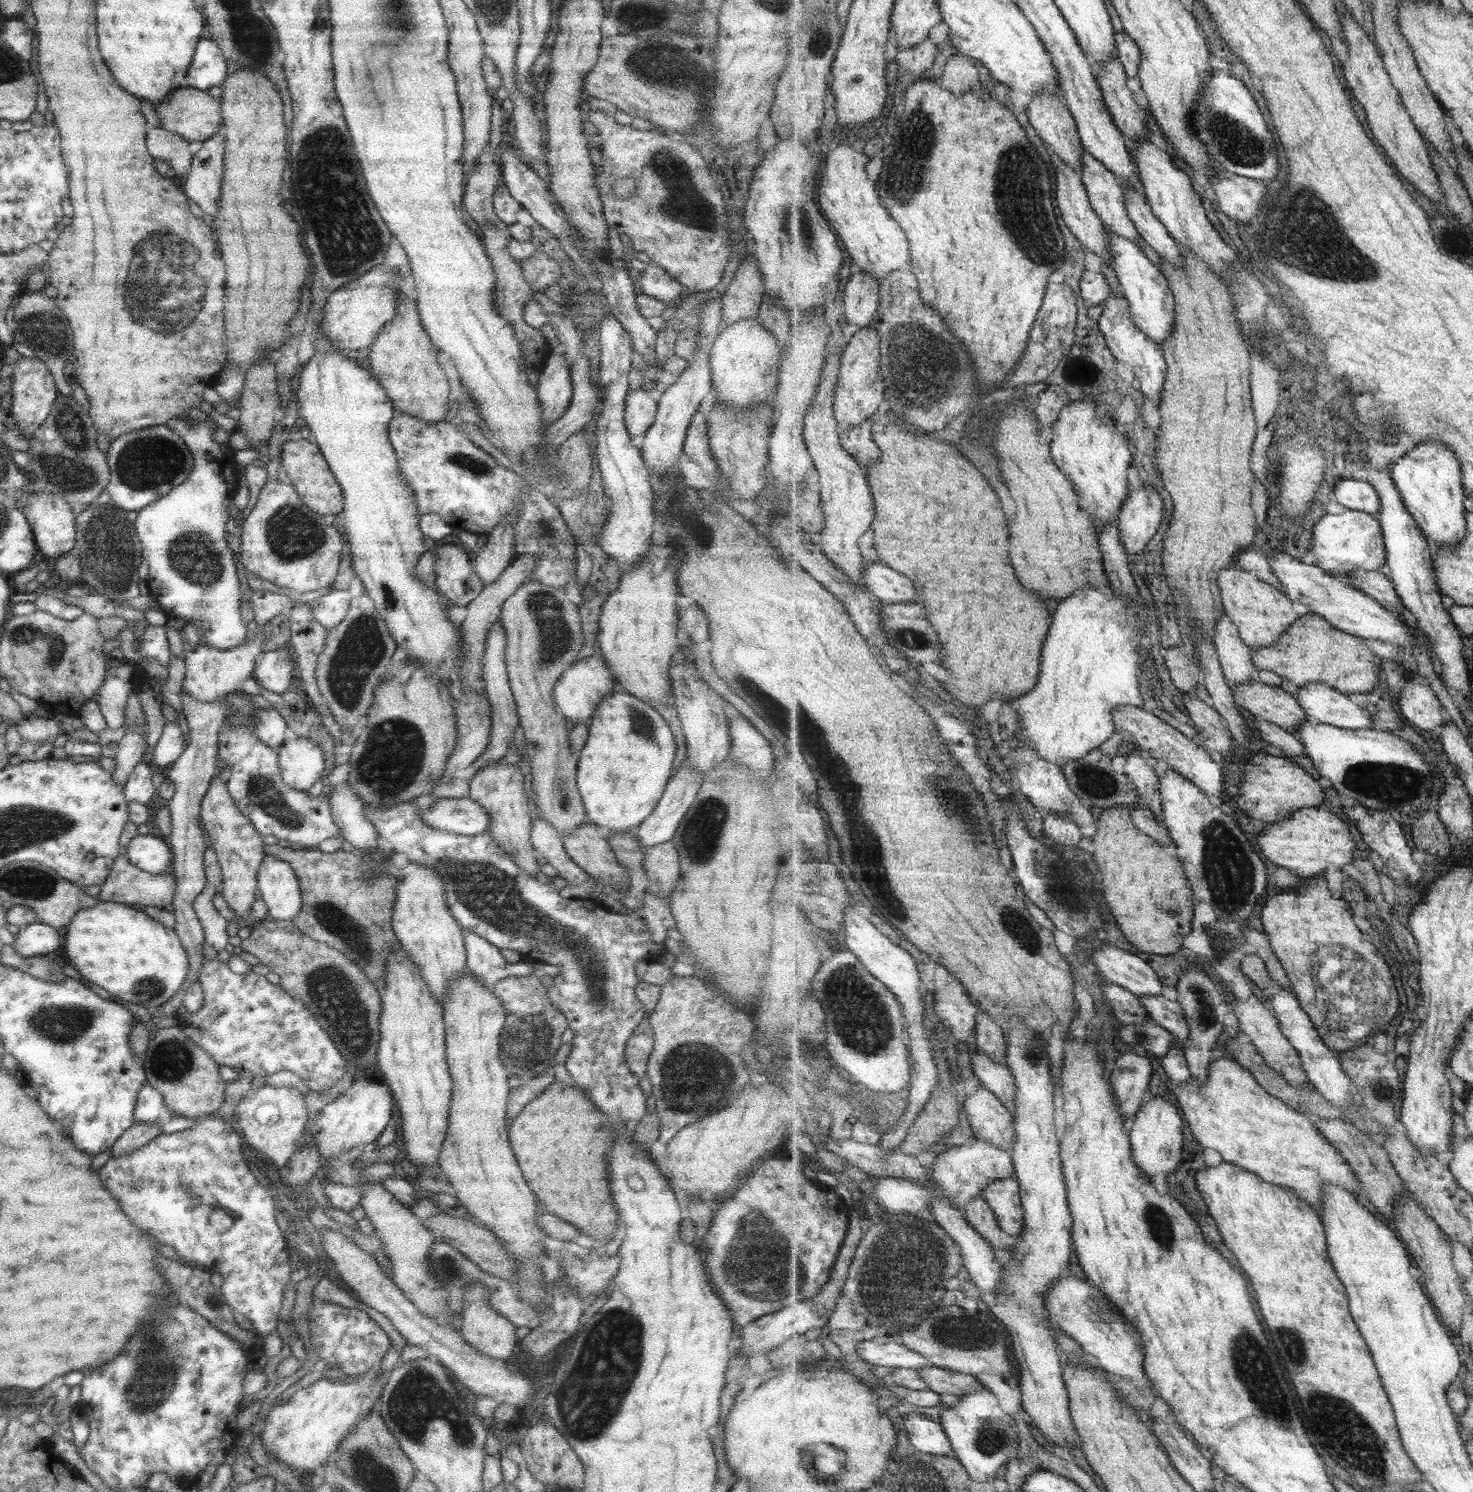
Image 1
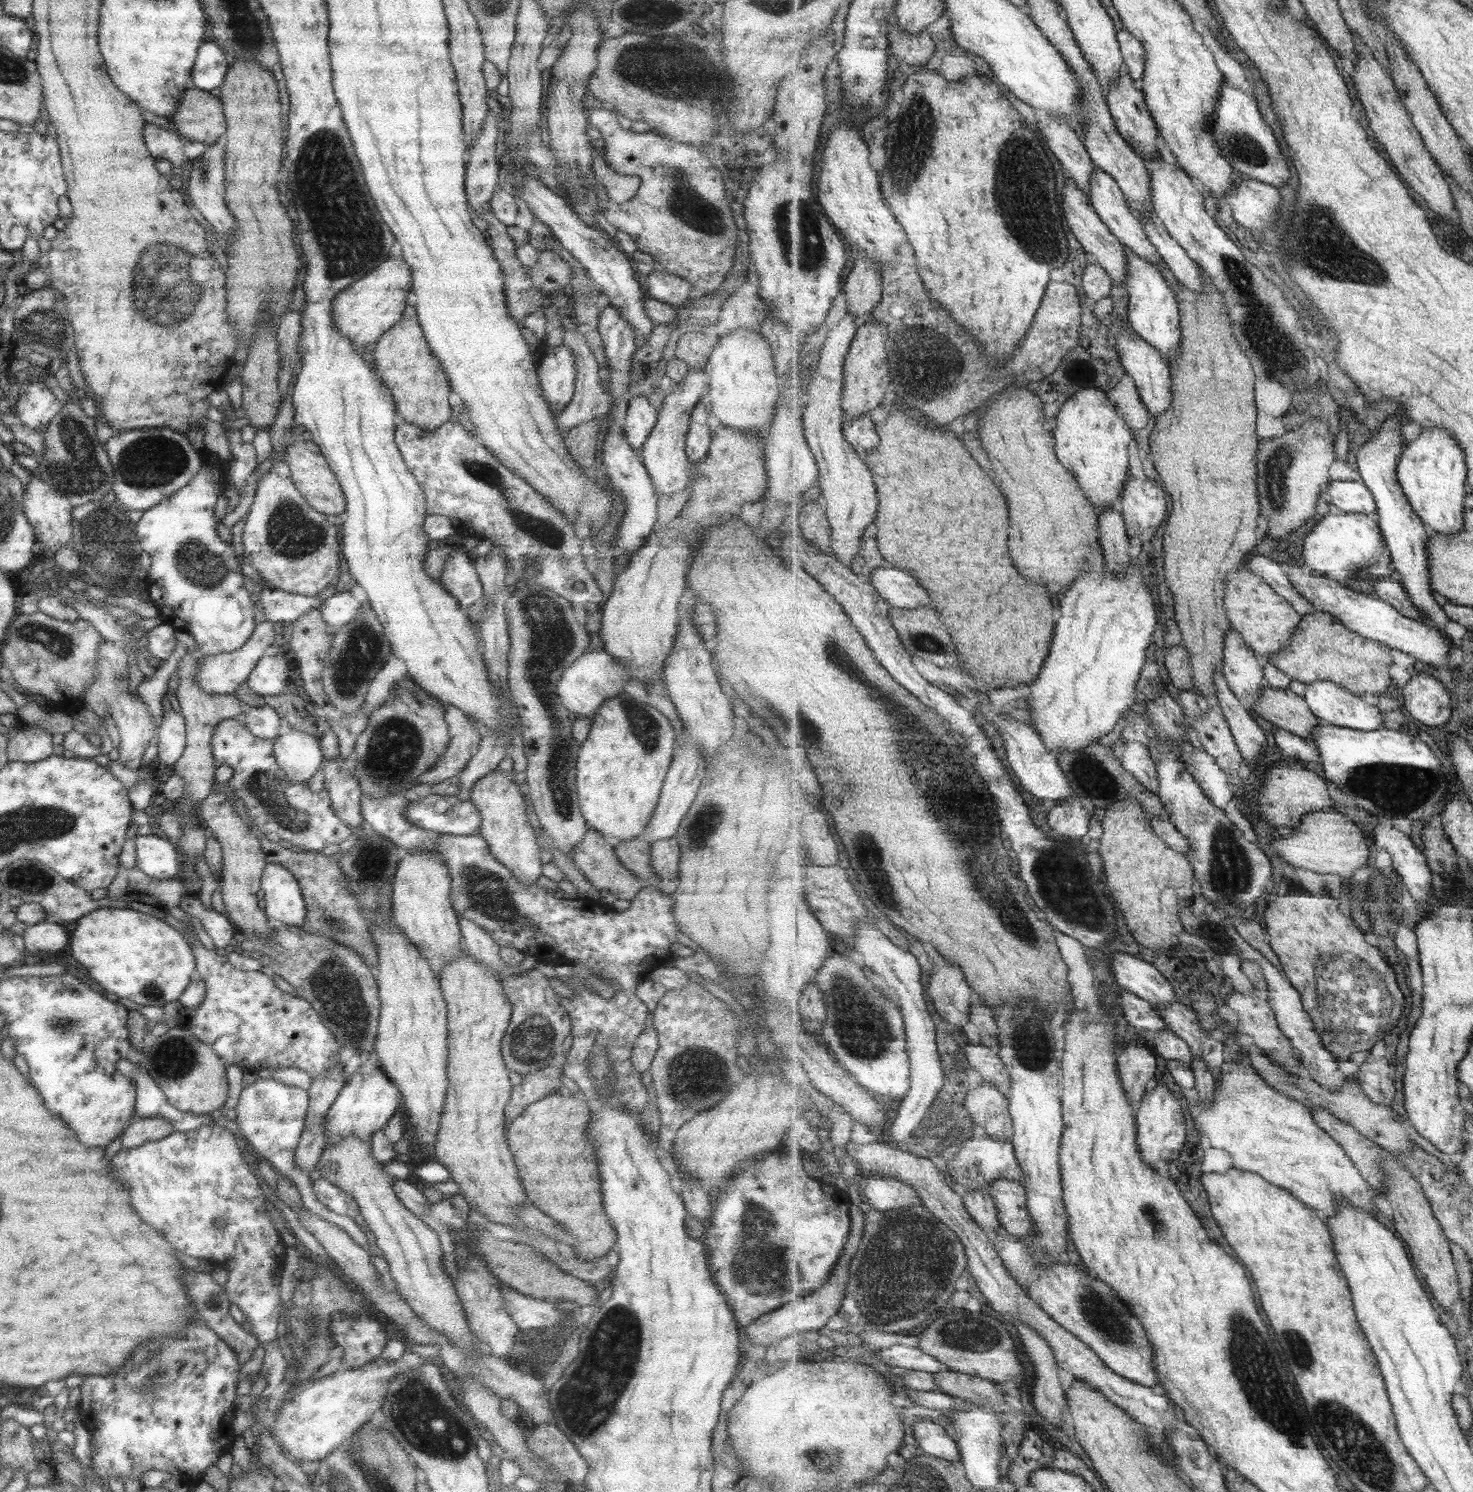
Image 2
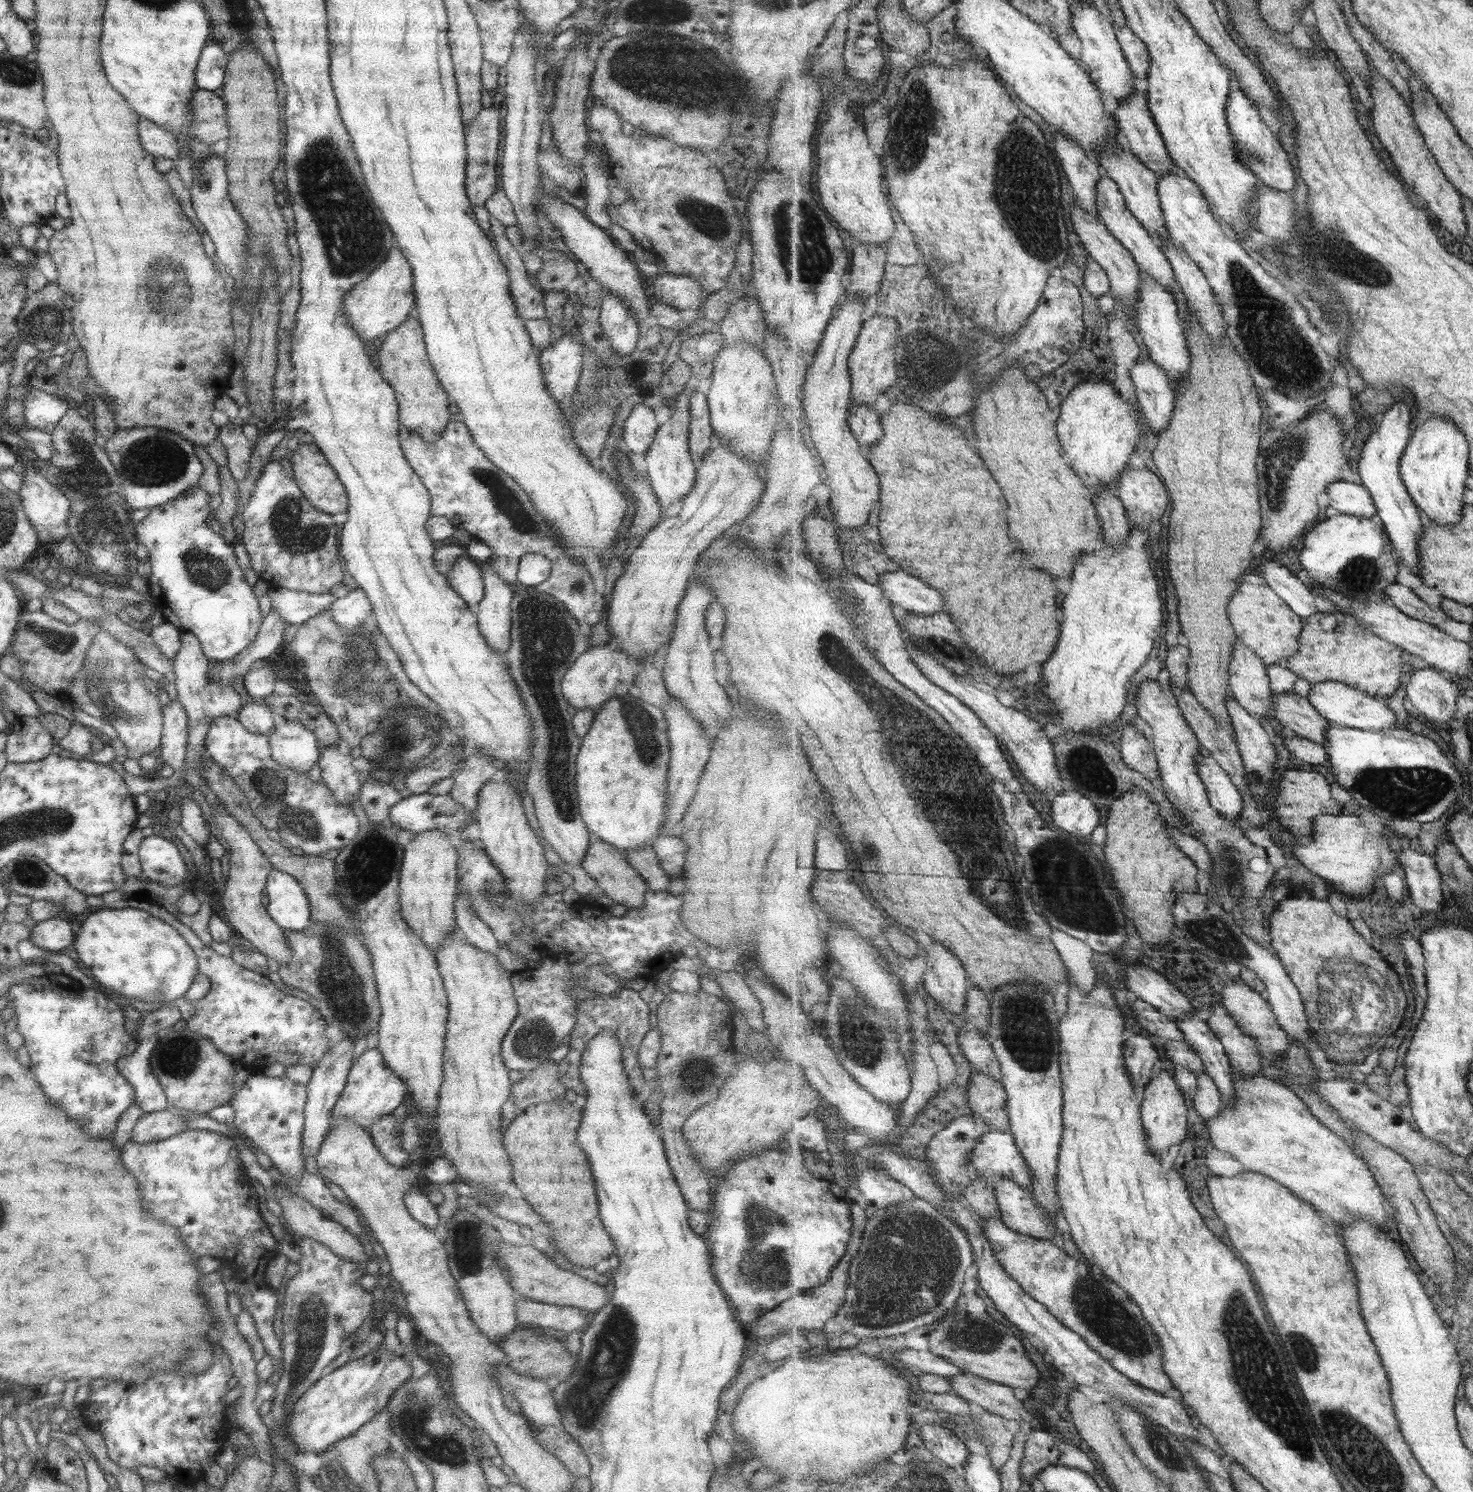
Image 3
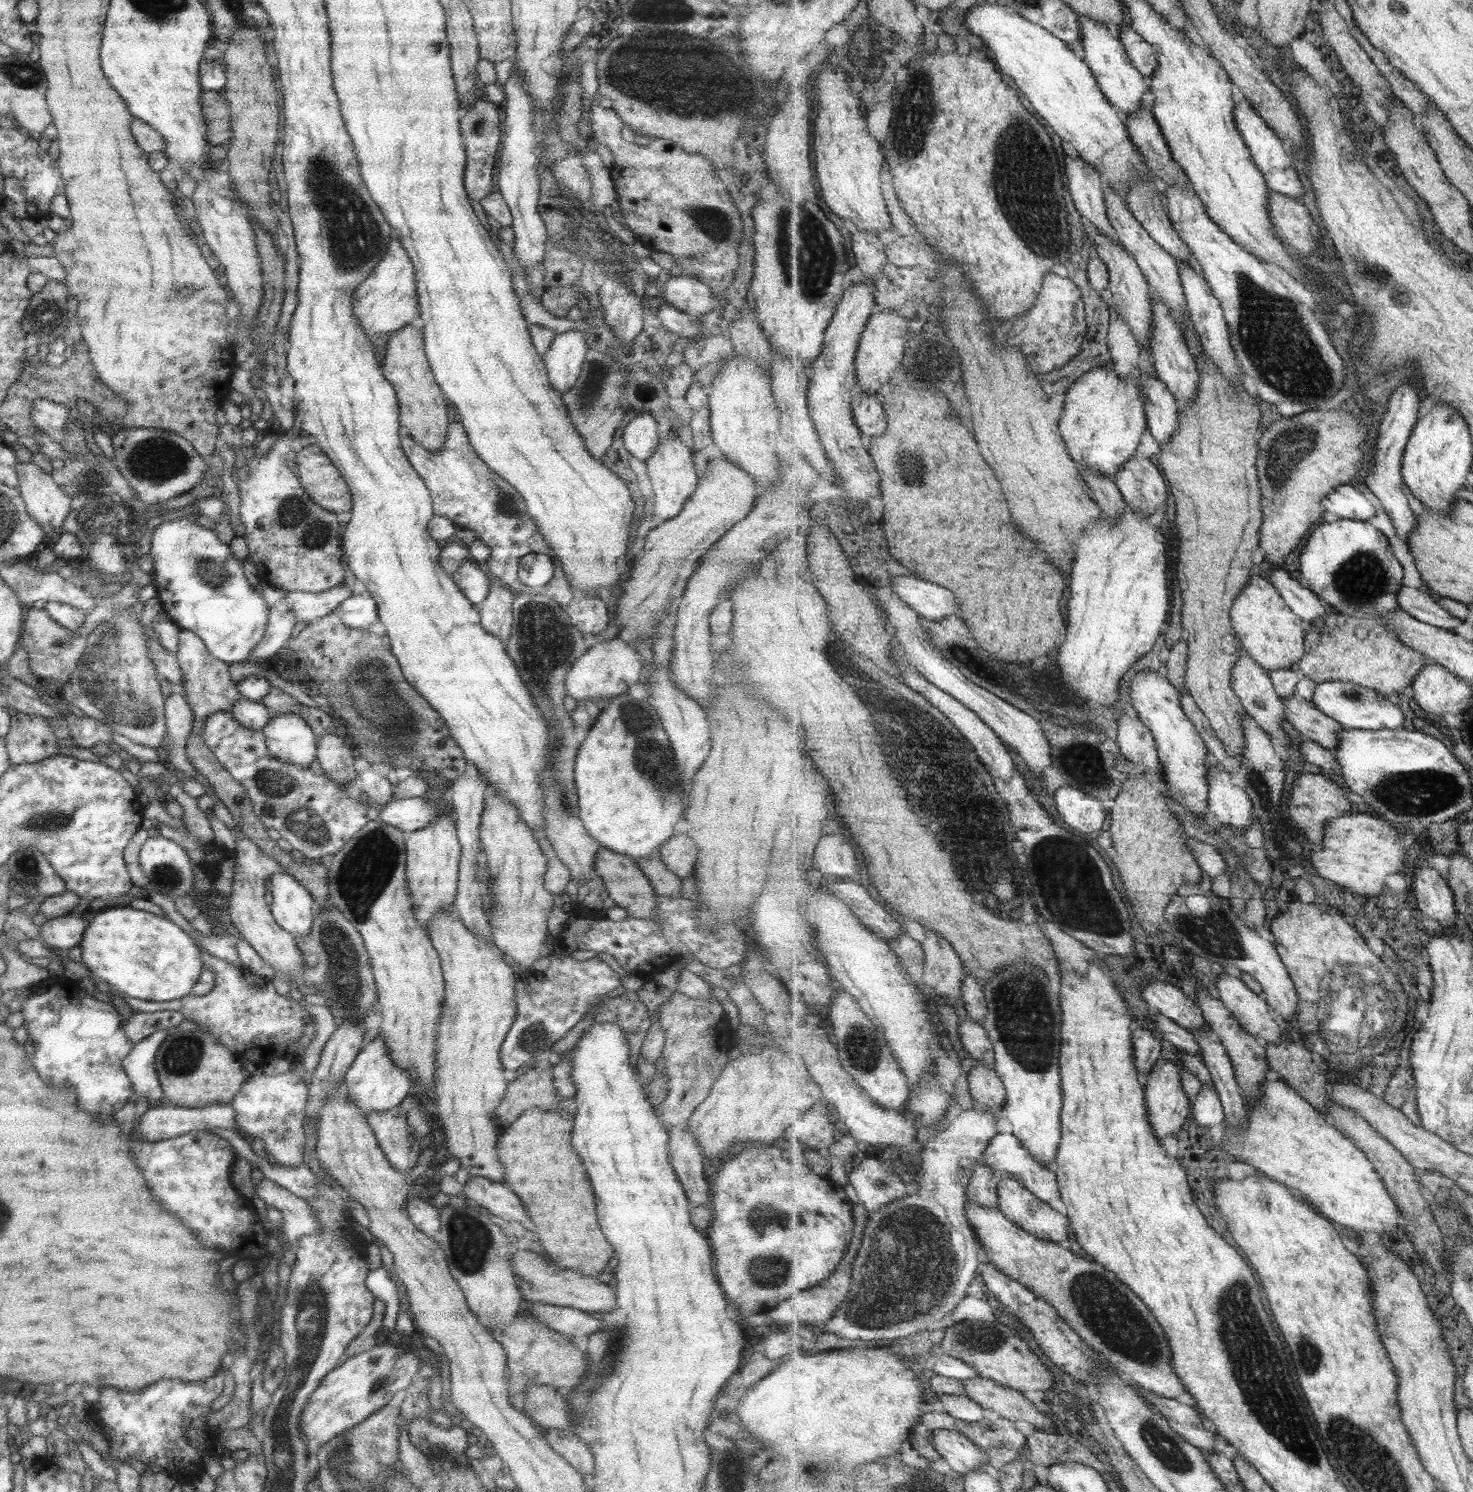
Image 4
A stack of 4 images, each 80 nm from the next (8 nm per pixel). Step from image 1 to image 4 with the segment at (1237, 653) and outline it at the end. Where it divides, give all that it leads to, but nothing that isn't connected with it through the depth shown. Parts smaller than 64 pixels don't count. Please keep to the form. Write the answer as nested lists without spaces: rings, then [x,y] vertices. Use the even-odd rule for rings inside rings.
[[[1247,651],[1239,658],[1238,664],[1234,666],[1233,674],[1234,691],[1243,700],[1243,707],[1266,730],[1278,744],[1278,746],[1289,746],[1291,740],[1281,728],[1281,722],[1286,719],[1285,698],[1275,690],[1274,682],[1269,671],[1265,670]]]

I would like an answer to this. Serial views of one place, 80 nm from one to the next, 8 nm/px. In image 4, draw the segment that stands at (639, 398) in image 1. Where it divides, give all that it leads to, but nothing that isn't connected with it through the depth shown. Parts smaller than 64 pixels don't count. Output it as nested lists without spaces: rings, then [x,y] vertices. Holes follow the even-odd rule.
[[[636,414],[627,426],[620,428],[623,449],[633,458],[645,463],[659,444],[659,433],[653,415]]]

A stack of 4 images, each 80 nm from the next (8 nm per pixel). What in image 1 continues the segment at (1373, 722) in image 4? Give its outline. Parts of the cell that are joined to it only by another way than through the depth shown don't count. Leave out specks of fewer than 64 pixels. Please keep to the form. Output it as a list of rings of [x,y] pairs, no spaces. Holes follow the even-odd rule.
[[[1311,682],[1302,686],[1296,697],[1303,710],[1316,722],[1349,730],[1373,726],[1373,718],[1364,707],[1351,702],[1347,694],[1332,686]]]

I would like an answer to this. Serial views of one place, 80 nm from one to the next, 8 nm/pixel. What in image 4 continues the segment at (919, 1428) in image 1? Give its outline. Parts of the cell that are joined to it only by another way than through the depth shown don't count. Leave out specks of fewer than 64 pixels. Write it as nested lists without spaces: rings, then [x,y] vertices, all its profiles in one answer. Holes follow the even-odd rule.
[[[933,1430],[932,1444],[950,1468],[962,1476],[989,1466],[987,1455],[983,1450],[975,1446],[965,1434],[958,1430]]]

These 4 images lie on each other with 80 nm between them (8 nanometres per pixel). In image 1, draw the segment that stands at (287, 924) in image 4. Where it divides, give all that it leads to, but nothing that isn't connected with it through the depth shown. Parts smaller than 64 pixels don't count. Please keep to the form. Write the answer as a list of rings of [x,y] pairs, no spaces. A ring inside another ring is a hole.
[[[263,855],[256,872],[257,897],[267,907],[265,920],[292,921],[301,908],[300,888],[293,869],[283,859]]]

